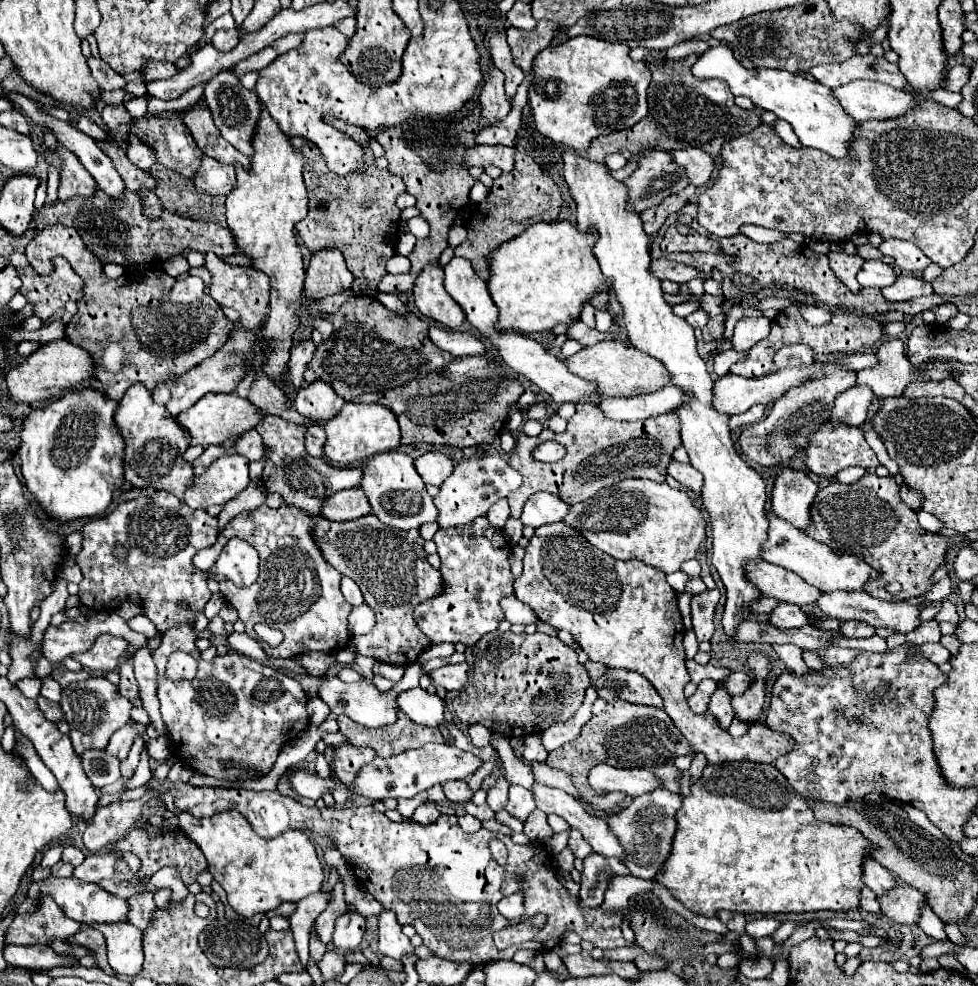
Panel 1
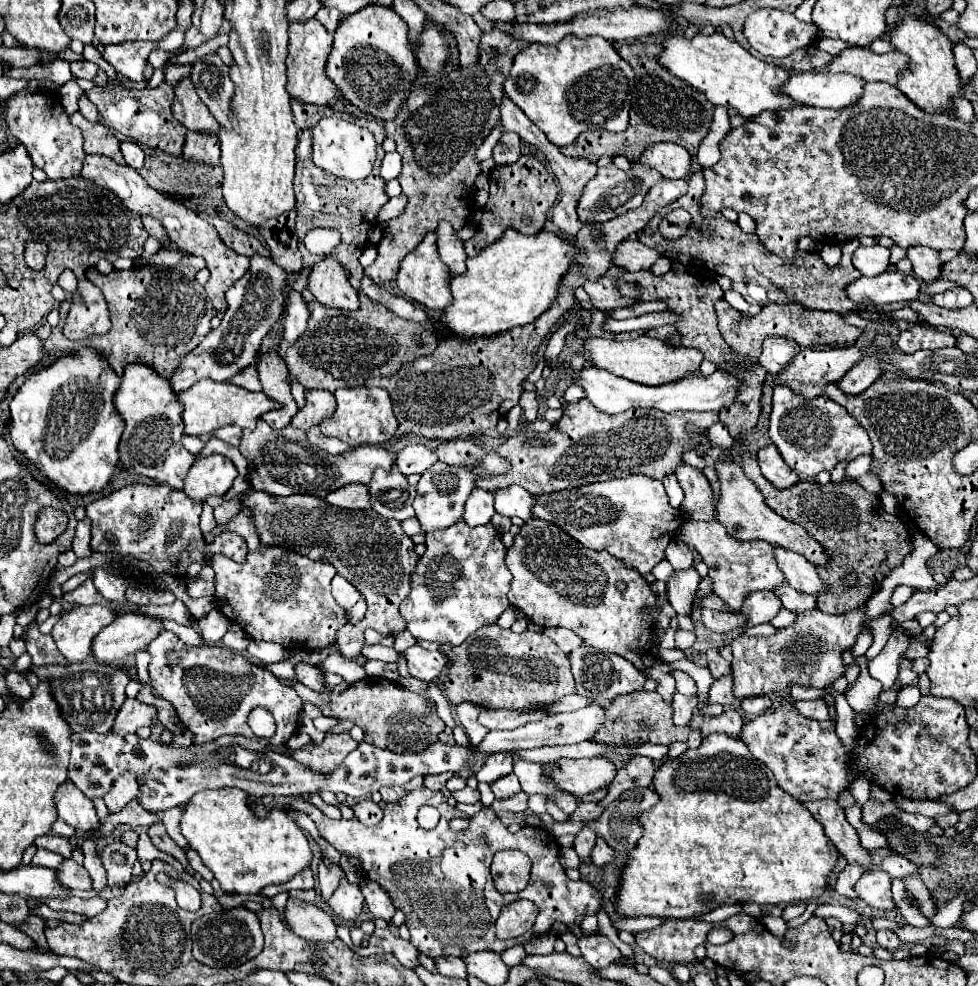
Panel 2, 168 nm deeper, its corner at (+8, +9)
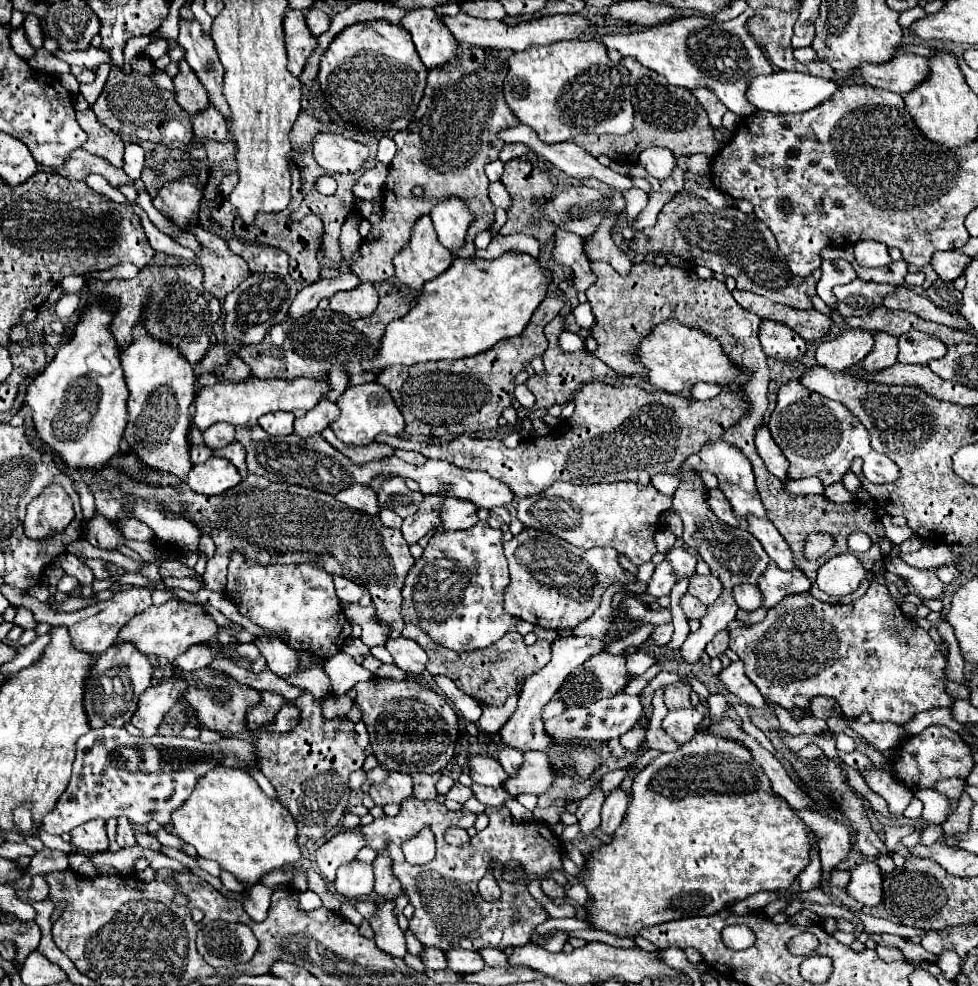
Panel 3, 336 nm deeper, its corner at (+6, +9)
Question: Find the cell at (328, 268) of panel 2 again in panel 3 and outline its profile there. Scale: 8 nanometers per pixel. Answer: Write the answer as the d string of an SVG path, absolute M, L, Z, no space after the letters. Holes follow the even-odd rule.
M367 282L367 284L361 284L359 288L353 288L347 292L337 292L331 298L329 308L333 312L341 312L353 320L359 320L359 318L371 316L377 308L377 302L379 302L377 290L373 288L371 282Z

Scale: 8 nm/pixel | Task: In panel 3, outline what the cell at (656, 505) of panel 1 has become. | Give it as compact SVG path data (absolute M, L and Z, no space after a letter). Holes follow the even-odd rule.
M559 480L541 494L519 500L517 518L525 524L525 528L545 530L577 548L587 550L595 546L611 546L631 558L633 564L641 566L657 554L653 532L657 532L659 526L665 526L663 516L669 510L669 504L671 496L657 492L651 484L643 486L635 482L615 482L577 486Z

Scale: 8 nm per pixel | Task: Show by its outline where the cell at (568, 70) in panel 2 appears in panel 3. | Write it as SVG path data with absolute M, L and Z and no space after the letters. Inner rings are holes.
M563 40L545 46L529 46L509 60L503 96L513 116L531 126L545 144L567 142L581 132L625 134L633 126L629 104L629 70L609 60L601 42Z

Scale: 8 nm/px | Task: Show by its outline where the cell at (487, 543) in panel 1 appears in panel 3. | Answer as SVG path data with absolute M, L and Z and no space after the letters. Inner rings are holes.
M477 522L467 530L457 532L435 532L423 552L423 556L413 564L403 584L403 620L419 626L433 642L455 650L455 652L471 652L483 650L495 644L501 636L505 636L517 622L517 618L509 616L501 604L501 592L509 584L507 560L503 556L503 532L491 528L487 522Z

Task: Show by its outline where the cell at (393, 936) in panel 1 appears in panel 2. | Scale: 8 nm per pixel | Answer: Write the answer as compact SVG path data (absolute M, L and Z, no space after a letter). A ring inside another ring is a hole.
M363 880L361 892L365 896L365 904L367 904L369 912L373 914L373 918L381 918L381 920L389 922L391 916L395 914L395 906L393 906L391 898L379 888L379 884L375 884L371 880Z

